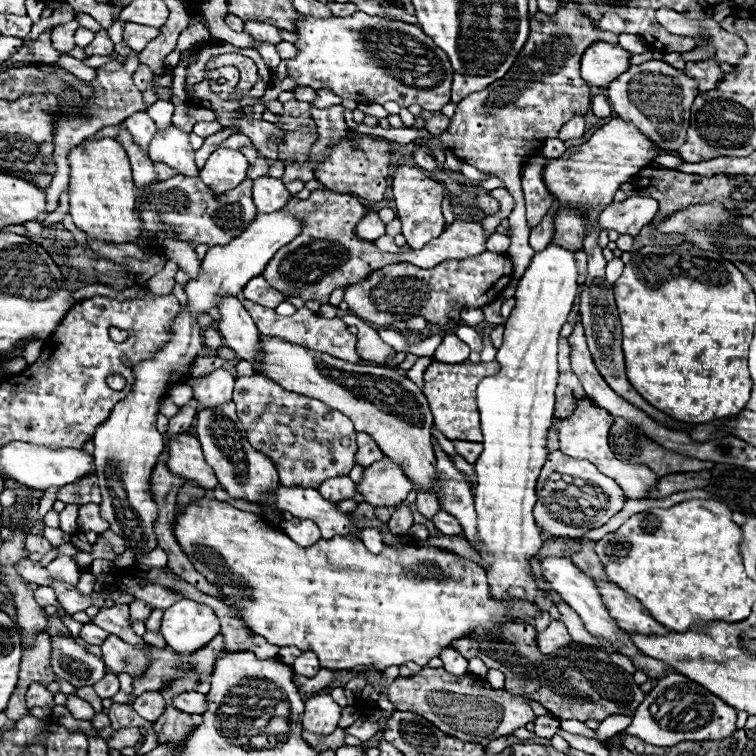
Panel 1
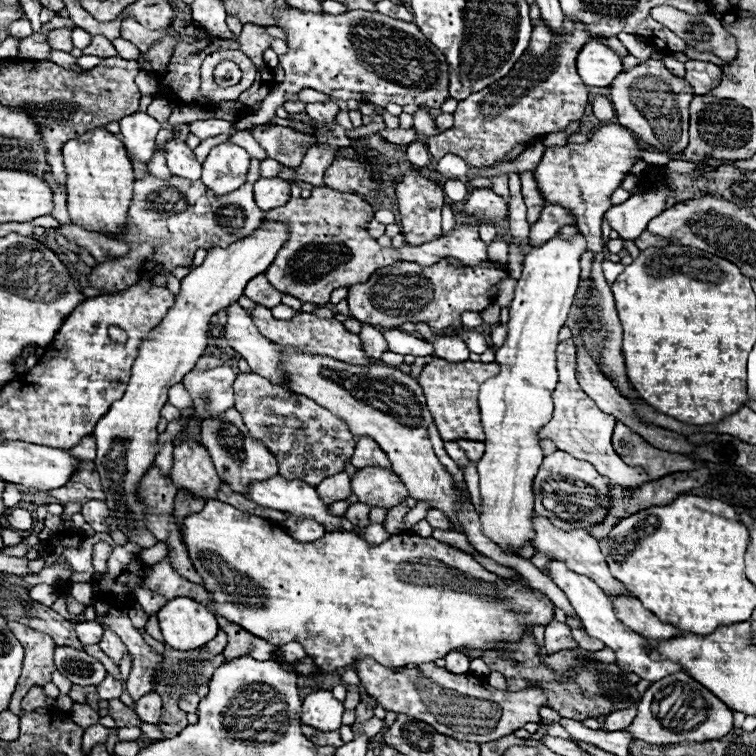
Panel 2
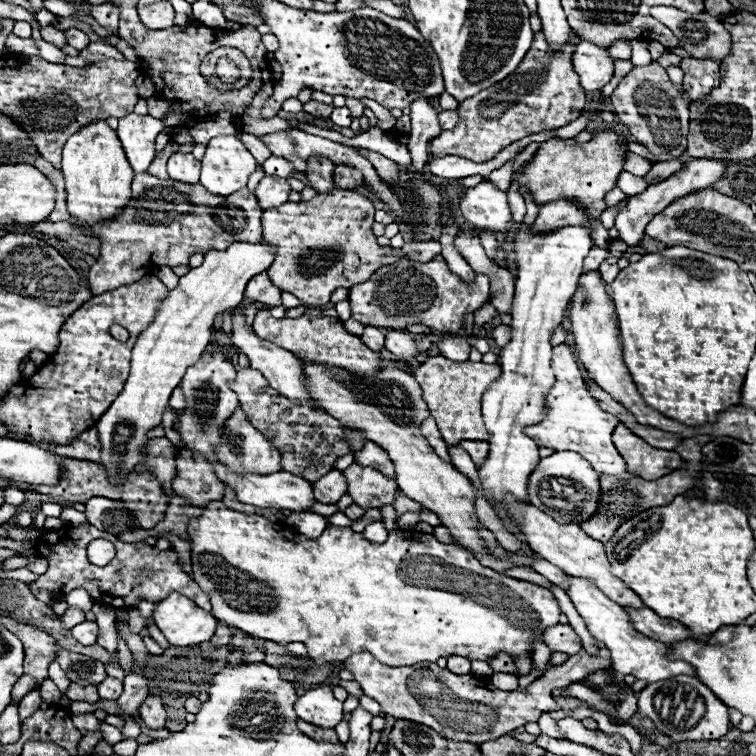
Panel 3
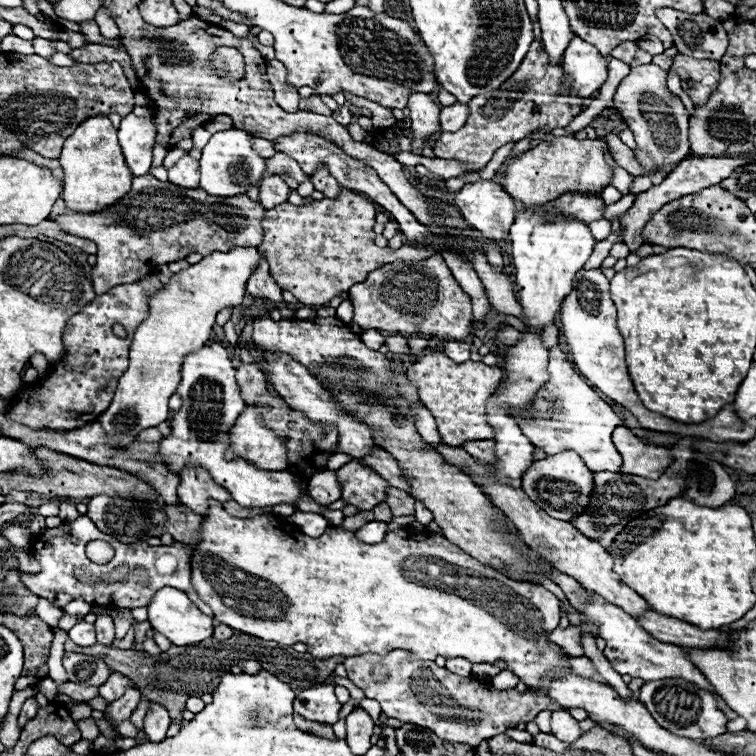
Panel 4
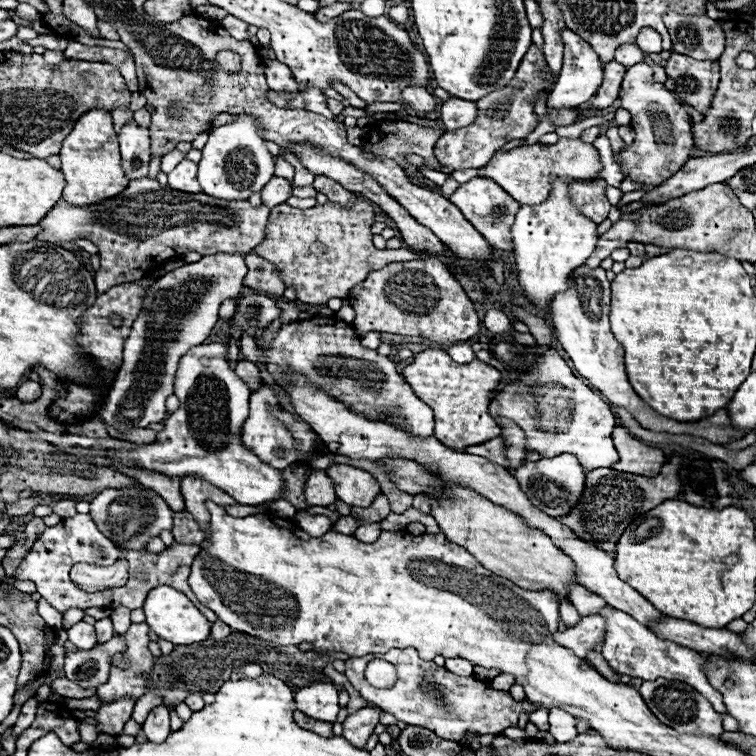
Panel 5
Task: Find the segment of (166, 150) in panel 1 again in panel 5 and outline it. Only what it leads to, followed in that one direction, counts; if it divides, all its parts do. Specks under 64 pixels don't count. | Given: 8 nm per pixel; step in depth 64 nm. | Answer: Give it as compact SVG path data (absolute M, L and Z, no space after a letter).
M182 160L170 174L168 174L168 186L178 192L188 192L188 194L200 194L202 188L196 180L196 162Z

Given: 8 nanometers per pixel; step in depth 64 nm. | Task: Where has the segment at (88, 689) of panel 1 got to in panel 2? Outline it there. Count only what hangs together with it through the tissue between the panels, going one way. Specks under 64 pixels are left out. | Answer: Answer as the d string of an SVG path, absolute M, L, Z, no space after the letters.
M74 684L70 694L68 694L74 702L80 702L80 704L88 704L92 706L94 710L98 710L98 692L96 692L96 686L78 686Z

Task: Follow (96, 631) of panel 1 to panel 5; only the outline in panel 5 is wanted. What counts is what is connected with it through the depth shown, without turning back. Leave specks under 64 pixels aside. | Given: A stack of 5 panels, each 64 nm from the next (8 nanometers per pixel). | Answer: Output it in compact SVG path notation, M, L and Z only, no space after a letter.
M78 622L78 624L74 624L72 628L68 628L66 632L68 632L68 640L70 640L72 644L76 644L80 650L90 650L90 648L94 648L94 646L98 644L92 624Z

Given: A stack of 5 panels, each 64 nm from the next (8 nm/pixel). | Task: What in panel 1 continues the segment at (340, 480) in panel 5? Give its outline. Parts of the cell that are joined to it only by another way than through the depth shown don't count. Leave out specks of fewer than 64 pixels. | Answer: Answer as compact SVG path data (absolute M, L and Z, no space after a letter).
M390 460L374 462L364 470L360 482L356 482L356 492L364 496L364 502L372 506L396 506L406 500L410 492L410 482L400 476L400 468Z

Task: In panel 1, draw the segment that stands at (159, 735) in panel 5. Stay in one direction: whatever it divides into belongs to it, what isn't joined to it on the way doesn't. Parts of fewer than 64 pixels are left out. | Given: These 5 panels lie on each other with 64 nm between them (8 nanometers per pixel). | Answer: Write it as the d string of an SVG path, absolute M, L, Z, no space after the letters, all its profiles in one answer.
M144 692L142 696L138 696L132 704L132 708L144 718L144 720L158 720L164 712L164 698L160 692Z

